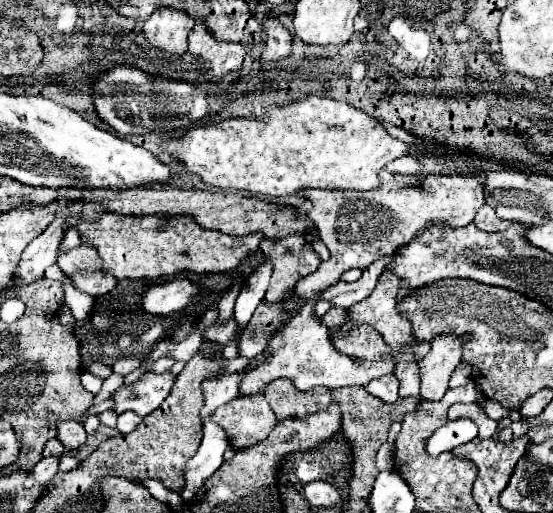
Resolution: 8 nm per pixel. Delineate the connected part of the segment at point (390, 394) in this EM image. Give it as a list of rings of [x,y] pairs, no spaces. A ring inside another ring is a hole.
[[[386,374],[386,376],[370,380],[364,388],[372,396],[376,396],[376,398],[388,402],[388,404],[394,404],[396,402],[396,388],[399,388],[399,381],[394,374]]]

